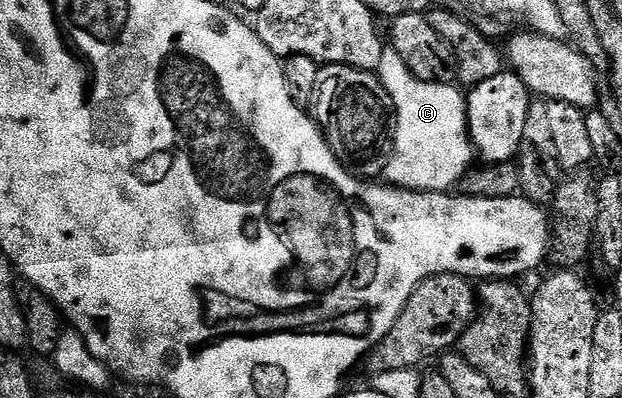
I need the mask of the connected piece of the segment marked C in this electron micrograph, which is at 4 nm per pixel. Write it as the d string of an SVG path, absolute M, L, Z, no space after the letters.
M389 47L383 48L382 58L376 70L382 86L388 91L393 116L396 118L396 128L393 130L394 151L386 165L385 180L391 186L409 189L411 191L450 191L461 182L471 164L470 153L472 144L467 130L467 102L461 88L453 89L453 84L437 85L431 81L421 81L414 77L412 71L396 55L396 51Z

